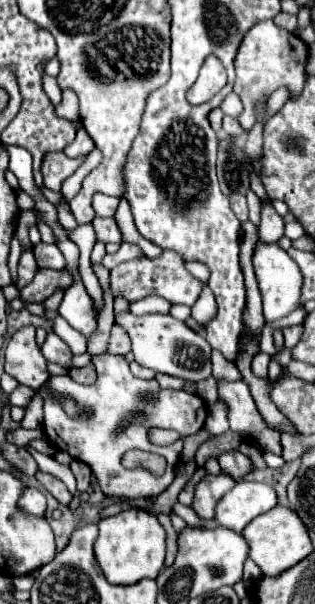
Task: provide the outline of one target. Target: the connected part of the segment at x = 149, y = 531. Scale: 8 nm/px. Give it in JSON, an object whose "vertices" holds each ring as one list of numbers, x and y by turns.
{"vertices":[[126,510,98,522,98,538,94,542,96,560,110,584,136,584,142,578,156,578,164,568,166,532,156,516,144,510]]}

